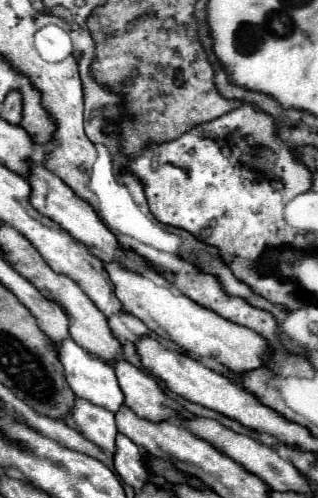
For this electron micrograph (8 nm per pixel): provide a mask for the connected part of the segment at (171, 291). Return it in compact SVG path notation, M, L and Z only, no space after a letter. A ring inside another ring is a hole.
M115 261L103 263L103 267L113 283L115 297L121 301L123 309L139 317L159 337L175 341L185 353L211 357L217 363L231 369L233 373L257 369L267 363L269 345L261 335L197 305L187 295L183 295L173 283L163 279L159 273L135 273Z

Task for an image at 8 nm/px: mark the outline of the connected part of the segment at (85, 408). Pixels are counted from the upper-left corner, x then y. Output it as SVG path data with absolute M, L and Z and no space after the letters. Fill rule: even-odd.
M77 397L69 415L77 423L77 429L85 439L101 447L107 455L113 455L117 427L115 427L115 415L111 411Z

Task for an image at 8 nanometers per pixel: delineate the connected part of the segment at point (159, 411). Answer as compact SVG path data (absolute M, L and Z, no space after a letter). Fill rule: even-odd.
M125 359L111 363L119 381L119 387L125 395L125 405L133 409L137 415L149 421L177 419L173 415L173 407L167 405L165 393L159 389L157 381L149 377L145 371L133 367Z

